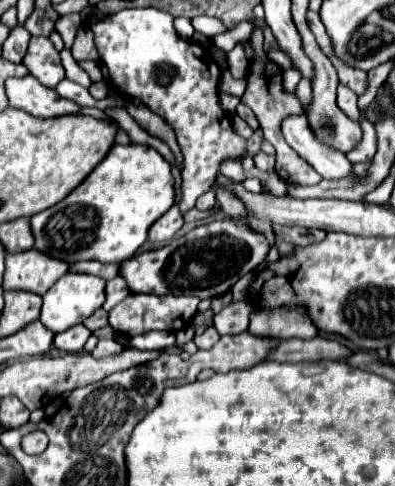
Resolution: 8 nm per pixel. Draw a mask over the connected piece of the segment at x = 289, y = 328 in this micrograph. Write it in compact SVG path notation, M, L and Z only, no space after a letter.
M254 309L251 313L251 323L247 329L255 337L267 337L267 339L313 339L319 335L311 319L303 311L259 311Z

